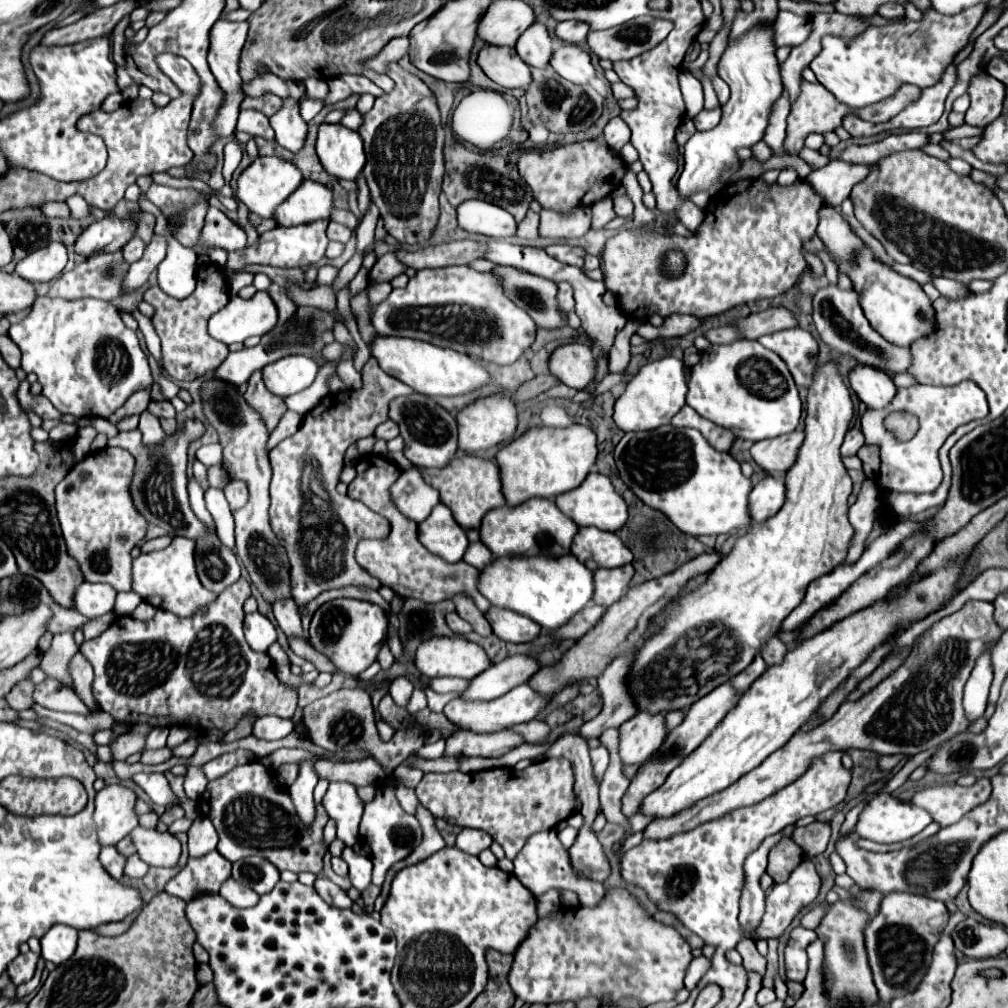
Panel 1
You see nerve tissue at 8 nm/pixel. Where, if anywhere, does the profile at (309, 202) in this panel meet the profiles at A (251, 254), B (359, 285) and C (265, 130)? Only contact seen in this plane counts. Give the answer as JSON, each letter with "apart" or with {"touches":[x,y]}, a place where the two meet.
{"A":{"touches":[303,224]},"B":"apart","C":"apart"}

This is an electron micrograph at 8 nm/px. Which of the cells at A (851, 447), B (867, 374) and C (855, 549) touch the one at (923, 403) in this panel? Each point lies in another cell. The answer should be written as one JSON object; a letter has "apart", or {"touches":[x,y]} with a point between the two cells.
{"A":{"touches":[862,433]},"B":{"touches":[887,405]},"C":{"touches":[877,485]}}

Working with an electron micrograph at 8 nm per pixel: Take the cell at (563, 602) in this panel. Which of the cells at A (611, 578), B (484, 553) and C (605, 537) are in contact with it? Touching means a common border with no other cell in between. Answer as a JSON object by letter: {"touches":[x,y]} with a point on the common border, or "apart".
{"A":{"touches":[593,586]},"B":{"touches":[488,564]},"C":{"touches":[582,562]}}

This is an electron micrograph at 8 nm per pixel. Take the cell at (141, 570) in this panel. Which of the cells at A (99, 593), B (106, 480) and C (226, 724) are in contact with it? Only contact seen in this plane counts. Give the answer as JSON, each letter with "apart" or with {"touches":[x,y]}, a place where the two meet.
{"A":"apart","B":{"touches":[131,574]},"C":{"touches":[189,615]}}

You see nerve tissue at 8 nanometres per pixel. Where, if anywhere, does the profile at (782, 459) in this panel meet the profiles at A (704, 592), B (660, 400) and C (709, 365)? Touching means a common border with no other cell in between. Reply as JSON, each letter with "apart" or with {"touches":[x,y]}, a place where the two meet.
{"A":{"touches":[796,454]},"B":"apart","C":{"touches":[777,436]}}

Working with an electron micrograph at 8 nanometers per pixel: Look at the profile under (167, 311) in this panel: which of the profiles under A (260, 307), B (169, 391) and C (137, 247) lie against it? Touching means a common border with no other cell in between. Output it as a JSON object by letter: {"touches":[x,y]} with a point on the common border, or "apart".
{"A":{"touches":[209,319]},"B":{"touches":[170,378]},"C":"apart"}

